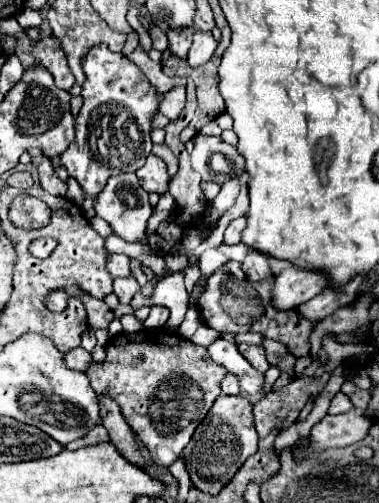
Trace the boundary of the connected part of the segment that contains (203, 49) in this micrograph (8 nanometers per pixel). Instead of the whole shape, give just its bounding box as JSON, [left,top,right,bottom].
[188,31,218,67]

